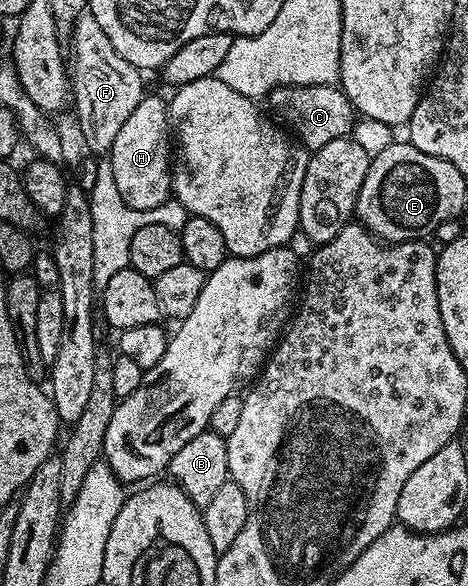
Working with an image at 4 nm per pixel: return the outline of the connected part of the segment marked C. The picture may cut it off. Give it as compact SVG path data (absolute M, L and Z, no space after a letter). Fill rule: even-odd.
M328 83L327 85L276 87L267 96L268 103L270 107L268 110L292 132L296 142L310 153L323 149L323 145L329 144L331 141L348 139L353 134L355 108L340 86Z

